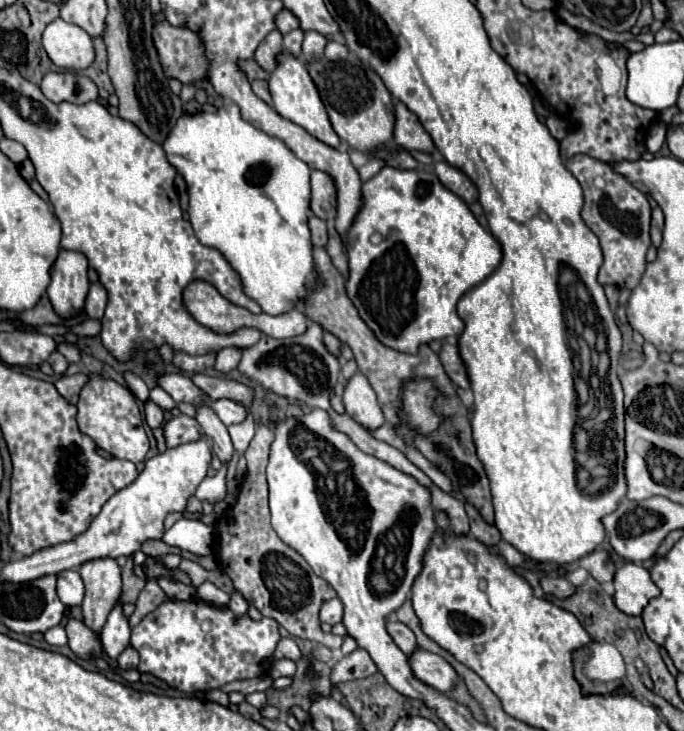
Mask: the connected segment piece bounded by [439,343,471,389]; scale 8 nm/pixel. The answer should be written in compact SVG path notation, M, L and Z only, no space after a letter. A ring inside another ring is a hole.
M443 343L443 349L439 353L439 359L449 375L449 379L453 383L457 383L461 389L469 389L471 383L469 383L469 377L467 377L467 367L459 355L459 347L453 345L453 343Z

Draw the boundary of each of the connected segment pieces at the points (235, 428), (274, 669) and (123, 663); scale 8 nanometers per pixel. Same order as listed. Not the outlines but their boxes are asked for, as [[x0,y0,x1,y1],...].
[[229,413,255,453],[269,659,295,679],[119,647,139,671]]

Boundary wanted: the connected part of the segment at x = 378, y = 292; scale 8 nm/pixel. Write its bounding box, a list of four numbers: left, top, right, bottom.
[345,165,503,353]

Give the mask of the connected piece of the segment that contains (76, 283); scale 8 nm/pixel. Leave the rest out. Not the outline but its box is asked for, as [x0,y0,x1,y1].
[47,249,89,317]

